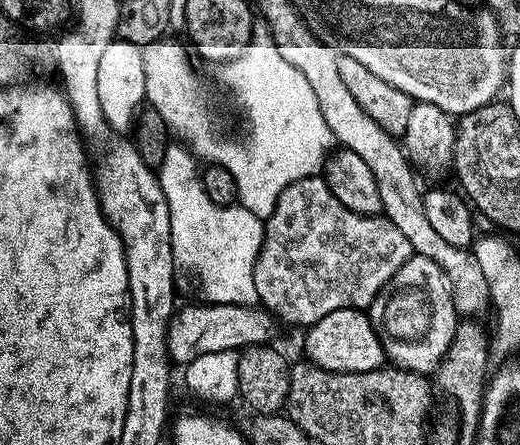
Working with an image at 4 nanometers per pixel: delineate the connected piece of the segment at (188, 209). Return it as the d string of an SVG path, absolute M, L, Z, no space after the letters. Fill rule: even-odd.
M168 143L163 151L160 166L157 166L157 175L160 186L164 190L165 200L168 201L169 214L172 224L172 248L175 257L183 262L199 277L199 286L208 303L233 304L234 306L254 306L259 302L257 284L253 280L255 261L259 250L263 247L264 219L253 216L246 208L238 204L220 204L213 202L203 186L200 167L190 149L182 143Z

